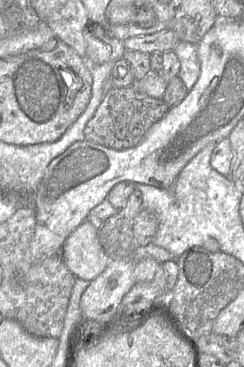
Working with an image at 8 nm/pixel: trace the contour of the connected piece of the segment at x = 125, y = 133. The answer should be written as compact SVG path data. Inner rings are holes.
M139 80L130 86L110 89L87 122L85 139L114 150L125 150L136 147L149 129L160 121L169 111L162 98L152 98L141 89Z

